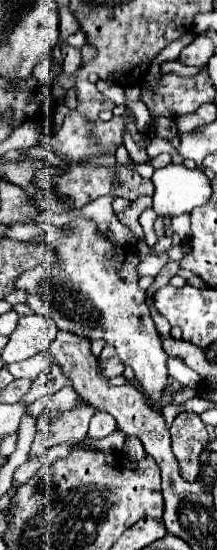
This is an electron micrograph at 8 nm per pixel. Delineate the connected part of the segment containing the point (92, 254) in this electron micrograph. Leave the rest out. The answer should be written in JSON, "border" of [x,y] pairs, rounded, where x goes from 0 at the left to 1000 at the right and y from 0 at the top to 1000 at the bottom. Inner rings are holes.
{"border":[[[359,396],[313,407],[341,425],[304,436],[240,440],[249,455],[286,462],[286,484],[267,491],[212,491],[212,484],[166,484],[83,505],[83,524],[129,531],[120,553],[194,575],[240,575],[276,600],[323,600],[378,607],[415,618],[470,615],[488,625],[535,629],[535,644],[562,662],[618,673],[645,691],[673,724],[737,738],[737,716],[765,702],[765,655],[774,644],[747,629],[747,611],[691,578],[673,556],[673,535],[636,524],[636,465],[608,451],[525,447],[479,433],[433,404]]]}

